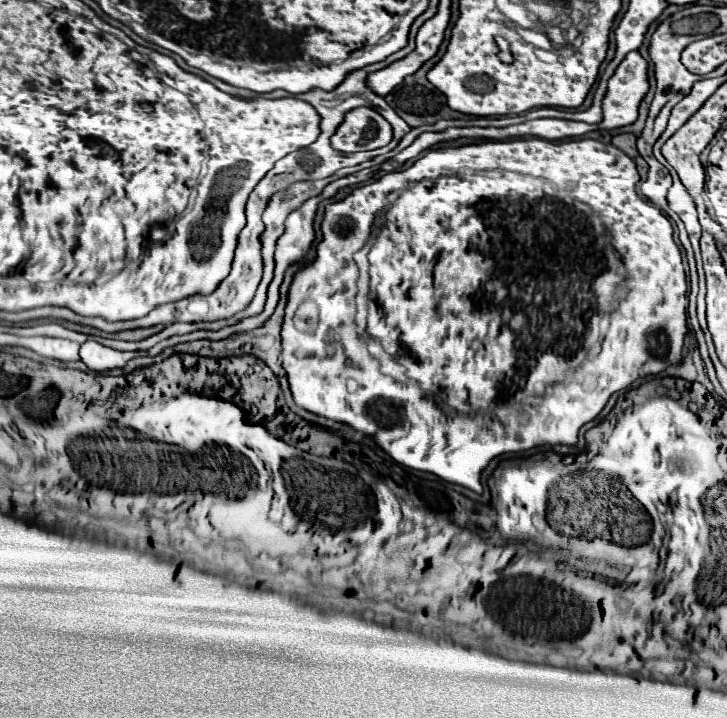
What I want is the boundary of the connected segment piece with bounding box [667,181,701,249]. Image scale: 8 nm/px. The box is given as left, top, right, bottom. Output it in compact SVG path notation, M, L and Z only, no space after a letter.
M673 181L669 195L667 195L669 207L681 217L681 221L685 223L685 229L689 233L691 245L693 249L699 249L699 237L701 237L701 225L697 221L697 211L695 211L695 203L691 199L691 195L687 193L687 189L683 187L681 181Z

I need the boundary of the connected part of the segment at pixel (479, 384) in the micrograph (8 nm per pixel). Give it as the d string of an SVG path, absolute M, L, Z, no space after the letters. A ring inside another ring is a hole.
M533 137L533 139L521 139L521 141L511 141L511 140L503 140L503 141L500 141L500 140L499 140L499 141L495 141L495 140L482 140L482 141L481 141L481 142L480 142L480 143L473 143L473 144L471 144L471 145L463 145L463 147L447 147L447 149L433 149L433 151L429 151L429 153L427 153L427 155L423 155L423 157L421 157L421 159L417 159L417 161L415 161L415 163L413 163L413 165L411 165L411 167L409 167L409 169L405 169L405 170L396 170L396 171L393 171L393 173L387 173L387 175L383 175L383 177L381 177L381 179L377 179L377 181L373 181L373 183L367 183L367 185L361 185L361 187L355 187L355 189L361 189L361 191L355 191L355 189L353 189L353 191L351 191L351 193L349 193L349 195L347 195L347 197L345 197L345 199L343 199L343 201L335 201L335 203L329 203L329 205L325 205L325 217L323 217L323 221L321 221L321 233L323 233L323 237L321 237L321 241L319 241L319 243L317 243L317 257L315 257L315 261L313 261L313 263L311 263L311 265L307 265L307 267L305 267L305 269L301 269L301 270L299 270L299 271L297 271L297 273L295 273L295 277L293 277L293 281L291 281L291 285L290 285L290 287L289 287L289 301L287 301L287 307L285 307L285 321L283 321L283 329L281 329L281 343L283 343L283 349L281 349L281 365L283 365L283 369L285 369L285 373L287 373L287 379L289 379L289 385L291 385L291 393L293 393L293 399L295 399L295 403L297 403L297 405L299 405L299 407L303 407L303 409L307 409L307 411L311 411L311 413L315 413L315 415L319 415L319 417L325 417L325 419L331 419L331 421L337 421L337 423L343 423L343 425L349 425L349 427L353 427L353 429L355 429L355 431L359 431L359 433L363 433L363 435L369 435L369 437L371 437L371 439L373 439L373 441L375 441L375 443L377 443L377 445L379 445L379 447L381 447L381 449L383 449L383 451L385 451L385 453L387 453L387 455L389 455L389 457L391 457L391 459L393 459L393 461L397 461L397 463L399 463L399 465L403 465L403 467L409 467L409 469L415 469L415 471L425 471L425 473L433 473L433 475L437 475L437 477L439 477L439 479L443 479L443 481L447 481L447 483L455 483L455 485L461 485L461 487L467 487L467 489L471 489L471 491L475 491L475 493L483 493L483 489L481 489L481 483L477 483L477 477L475 477L475 475L481 475L481 473L483 473L483 469L485 469L485 467L487 467L487 465L489 465L489 461L493 461L493 459L495 459L495 457L499 457L499 455L503 455L503 453L521 453L521 451L527 451L527 449L533 449L533 447L541 447L541 445L571 445L571 447L575 447L575 445L577 445L577 439L579 439L579 429L581 429L581 427L583 427L583 425L585 425L585 423L589 423L589 421L593 421L593 419L595 419L595 417L597 417L597 415L599 415L599 413L601 413L601 411L603 411L603 407L605 407L605 403L607 403L607 401L609 401L609 397L611 397L611 395L613 395L613 393L617 393L617 391L623 391L623 389L627 389L627 387L629 387L629 385L631 385L631 383L635 383L635 381L637 381L637 379L643 379L643 377L647 377L647 375L659 375L659 373L663 373L663 371L665 371L665 369L667 369L667 367L669 367L669 365L679 365L679 363L681 363L681 359L683 359L683 355L681 355L681 347L683 347L683 339L685 339L685 333L687 333L687 315L685 315L685 313L687 313L687 305L689 305L689 301L687 301L687 285L685 285L685 275L683 275L683 263L681 263L681 253L679 253L679 247L677 247L677 245L675 245L675 241L673 241L673 227L671 227L671 223L669 223L669 219L667 219L667 217L665 217L665 215L663 215L663 213L661 213L661 209L657 209L657 207L653 207L653 205L651 205L651 203L649 203L649 201L645 201L645 199L643 199L643 197L639 197L639 195L637 195L637 183L639 183L639 173L637 173L637 167L635 167L635 163L633 163L633 159L631 159L631 157L627 157L627 155L625 155L625 153L623 153L623 151L621 151L621 149L617 149L617 147L613 147L613 145L607 145L607 143L601 143L601 141L598 141L598 140L597 140L597 139L589 139L589 138L583 138L583 139L580 139L580 140L578 140L578 141L577 141L577 140L571 140L571 141L547 141L547 139L545 139L545 141L543 141L543 139L539 139L539 137ZM551 197L552 197L552 198L554 198L554 199L557 199L557 200L559 200L559 205L543 205L543 201L545 201L545 199L551 199ZM599 217L601 217L601 219L603 219L603 223L605 223L605 225L607 225L607 229L609 229L609 235L607 235L607 229L601 229L601 219L599 219ZM611 245L613 245L613 247L615 247L615 249L617 249L617 251L619 251L619 253L621 253L621 257L623 257L623 263L625 263L625 269L627 269L627 273L625 273L625 272L624 272L624 271L623 271L623 270L622 270L622 269L621 269L621 270L619 270L619 266L618 266L618 264L617 264L617 259L618 259L618 258L619 258L619 256L618 256L618 255L617 255L617 254L616 254L616 252L615 252L615 249L613 249L613 247L611 247ZM607 260L608 260L608 265L609 265L609 267L610 267L610 269L611 269L611 271L612 271L612 273L613 273L613 274L614 274L614 275L617 275L617 277L620 277L620 276L621 276L621 277L620 277L620 279L619 279L619 278L618 278L618 280L614 280L614 277L613 277L613 276L611 276L611 277L612 277L612 278L611 278L611 277L608 277L608 276L599 276L599 275L601 275L601 273L603 273L603 271L605 271L605 269L607 269ZM619 288L620 288L620 303L619 303L619 307L617 307L617 311L613 311L613 313L611 313L611 315L609 315L609 319L611 319L611 323L610 323L610 327L609 327L609 326L607 326L607 327L605 327L605 331L603 331L603 333L597 333L597 331L601 331L601 329L591 329L591 334L590 334L590 337L585 337L585 331L587 331L587 323L589 323L589 319L593 319L593 315L595 315L595 313L597 313L597 311L595 311L595 294L596 294L596 296L597 296L597 298L598 298L598 299L600 299L600 300L601 300L601 296L604 296L604 295L605 295L605 294L606 294L606 293L610 293L610 294L609 294L609 295L610 295L610 296L608 296L608 298L610 298L610 300L612 300L612 301L610 301L610 302L609 302L609 299L608 299L608 300L607 300L607 302L608 302L608 303L615 303L615 301L613 301L613 300L616 300L616 297L617 297L617 294L618 294L618 295L619 295ZM369 299L373 299L373 301L375 301L375 305L367 305L367 301L369 301ZM353 303L355 303L355 305L356 305L356 315L355 315L355 322L356 322L356 324L357 324L357 333L358 333L358 335L359 335L359 336L360 336L360 337L362 337L362 336L363 336L363 332L364 332L364 329L363 329L363 328L359 328L359 321L366 321L366 318L367 318L367 332L366 332L366 331L365 331L365 332L364 332L364 338L359 338L359 337L358 337L358 336L357 336L357 339L359 339L359 341L363 341L363 343L365 343L365 349L367 349L367 346L368 346L368 349L367 349L367 353L365 353L365 351L361 351L361 347L359 347L359 345L353 345L353 347L351 347L351 345L349 345L349 347L343 347L343 349L341 349L341 351L345 351L345 353L339 353L339 355L335 355L335 357L331 357L331 359L329 359L329 357L327 357L327 355L325 355L325 343L323 343L323 339L325 339L325 333L327 333L327 329L329 329L329 331L333 331L333 333L343 333L343 337L347 337L347 327L349 327L349 325L351 325L351 319L353 319L353 313L351 313L351 305L353 305ZM547 323L565 323L565 325L571 325L571 331L565 331L565 333L563 333L563 339L567 339L567 351L571 351L571 353L573 353L573 354L572 354L572 355L571 355L571 356L570 356L570 357L567 357L567 359L565 359L565 363L563 363L563 361L561 361L561 359L555 359L555 361L557 361L557 363L555 363L555 365L557 365L557 369L559 369L559 371L561 371L561 375L563 375L563 377L561 377L561 381L559 381L559 383L555 383L555 387L553 387L553 389L551 389L551 391L555 391L555 395L545 395L545 397L547 397L547 399L545 399L545 401L543 401L543 397L539 397L539 399L535 399L535 401L533 401L533 403L529 403L529 407L525 407L525 409L523 409L523 411L521 411L521 415L515 415L515 417L511 417L511 423L509 423L509 425L501 425L501 423L499 423L499 421L497 421L497 419L495 419L495 417L493 417L493 415L491 415L491 413L489 413L489 411L493 411L493 409L495 409L495 407L497 407L497 405L505 405L505 403L513 403L513 401L519 401L519 399L521 399L521 401L523 401L523 397L525 397L525 393L527 393L527 389L525 389L525 387L527 387L527 381L529 381L529 377L531 377L531 373L533 373L533 369L531 369L531 363L533 363L533 361L535 361L535 359L537 359L537 357L541 357L541 355L543 355L543 353L545 353L545 351L547 351L547 347L553 347L553 345L555 345L555 341L559 341L559 339L561 339L561 335L559 335L559 331L555 331L555 335L549 335L549 337L545 337L545 339L543 339L543 331L545 331L545 329L543 329L543 327L547 327ZM483 327L487 327L487 331L491 331L491 327L495 327L495 331L491 331L491 335L475 335L475 333L479 333L479 331L483 331ZM651 341L659 341L659 343L657 343L657 345L655 345L655 347L651 347L651 351L647 351L647 347L649 347L649 345L651 345ZM370 354L371 354L371 355L372 355L372 356L373 356L373 357L375 357L375 358L377 358L377 359L378 359L378 360L379 360L379 362L380 362L380 365L381 365L381 367L380 367L380 370L381 370L381 372L382 372L382 373L383 373L383 374L385 374L385 375L389 375L389 376L391 376L391 377L392 377L392 378L394 378L394 379L396 379L396 380L398 380L398 381L400 381L400 382L405 382L405 381L407 381L407 377L409 377L409 379L411 379L411 381L415 381L415 383L417 383L417 385L419 385L419 387L417 387L417 385L411 385L411 383L397 383L397 381L393 381L393 379L391 379L391 377L383 377L383 375L381 375L381 373L379 373L379 363L377 363L377 361L375 361L375 358L373 358L373 357L371 357L371 355L370 355ZM569 369L570 369L570 370L575 370L575 371L573 371L573 381L571 381L571 383L561 383L561 382L563 382L563 381L564 381L564 380L565 380L565 378L566 378L566 373L567 373L567 371L568 371L568 370L569 370ZM439 391L443 391L443 395L445 395L445 397L447 397L447 403L449 403L449 405L453 405L453 411L455 411L455 413L461 413L461 415L453 415L453 417L447 417L447 415L445 415L445 413L443 413L443 411L441 411L441 407L439 407L439 405L437 405L437 403L435 403L435 401L433 401L433 399L429 399L429 395L431 395L431 397L435 397L435 399L437 399L437 395L439 395Z

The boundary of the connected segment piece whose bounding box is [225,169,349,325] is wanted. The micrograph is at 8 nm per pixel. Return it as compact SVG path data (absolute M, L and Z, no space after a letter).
M339 169L335 175L331 175L331 177L327 177L327 179L301 181L301 183L295 183L295 185L291 185L291 187L285 187L283 191L277 191L277 193L269 199L267 209L263 211L263 223L265 223L265 231L263 231L263 279L261 279L261 283L259 283L259 289L257 289L257 293L255 293L255 297L251 299L251 303L249 303L241 313L237 313L237 315L233 315L231 319L227 319L225 323L235 325L235 323L239 323L239 321L245 319L245 317L251 317L251 315L257 315L257 313L263 311L263 305L265 305L265 293L267 293L267 287L269 287L269 283L271 283L271 279L273 279L273 265L275 265L275 263L273 263L273 253L275 253L275 243L277 243L279 235L281 235L283 229L285 229L283 223L285 223L287 215L289 215L291 211L295 211L297 207L301 207L309 197L319 195L327 183L331 183L331 181L335 181L335 179L339 179L339 177L345 177L345 175L349 175L349 171L347 171L347 169Z

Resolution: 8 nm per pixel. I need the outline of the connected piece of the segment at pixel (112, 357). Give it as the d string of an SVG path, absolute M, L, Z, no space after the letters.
M87 341L81 345L81 361L91 369L91 371L111 371L111 369L121 369L127 365L129 359L137 357L139 353L121 353L109 347L99 345L97 341Z

